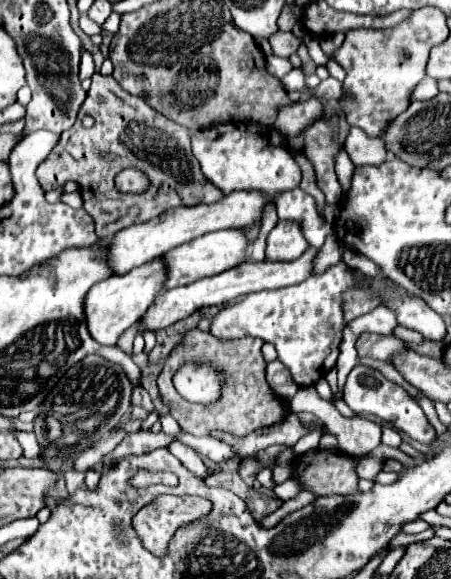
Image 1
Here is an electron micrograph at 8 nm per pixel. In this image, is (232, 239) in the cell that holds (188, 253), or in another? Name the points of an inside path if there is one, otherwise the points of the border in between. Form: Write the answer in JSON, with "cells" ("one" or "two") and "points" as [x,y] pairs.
{"cells":"one","points":[[212,248]]}

